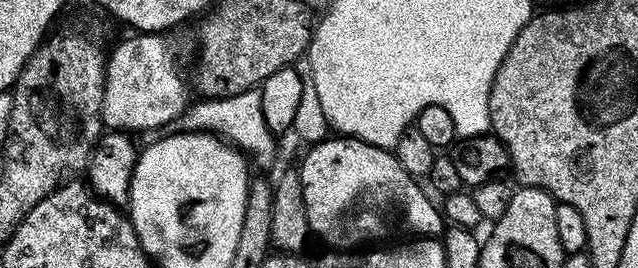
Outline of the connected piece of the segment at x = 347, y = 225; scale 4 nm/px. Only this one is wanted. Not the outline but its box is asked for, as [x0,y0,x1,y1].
[296,134,444,250]

